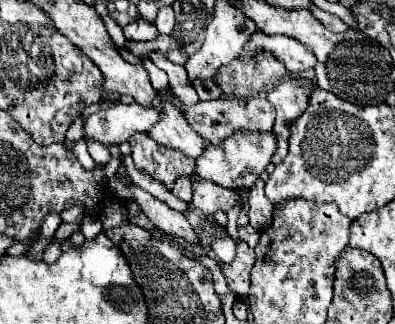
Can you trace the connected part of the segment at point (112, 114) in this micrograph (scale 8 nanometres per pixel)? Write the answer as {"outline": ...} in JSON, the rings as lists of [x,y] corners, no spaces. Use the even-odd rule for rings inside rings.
{"outline":[[[157,92],[149,106],[115,102],[111,108],[99,110],[85,120],[85,136],[107,146],[127,142],[137,132],[149,132],[151,126],[159,122],[165,102],[173,100],[177,100],[173,92]]]}

